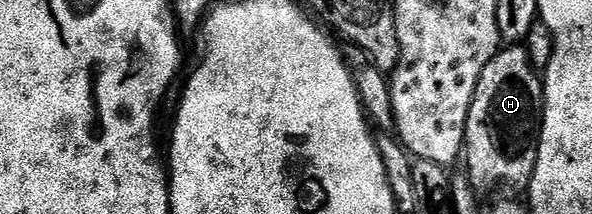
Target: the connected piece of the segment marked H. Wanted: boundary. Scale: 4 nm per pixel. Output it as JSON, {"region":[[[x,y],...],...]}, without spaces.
{"region":[[[508,45],[496,52],[496,55],[482,69],[478,85],[474,89],[474,101],[464,130],[463,154],[468,155],[466,178],[477,192],[492,191],[495,187],[527,188],[532,182],[532,174],[538,161],[540,127],[544,123],[544,81],[533,67],[528,56],[527,46]]]}

